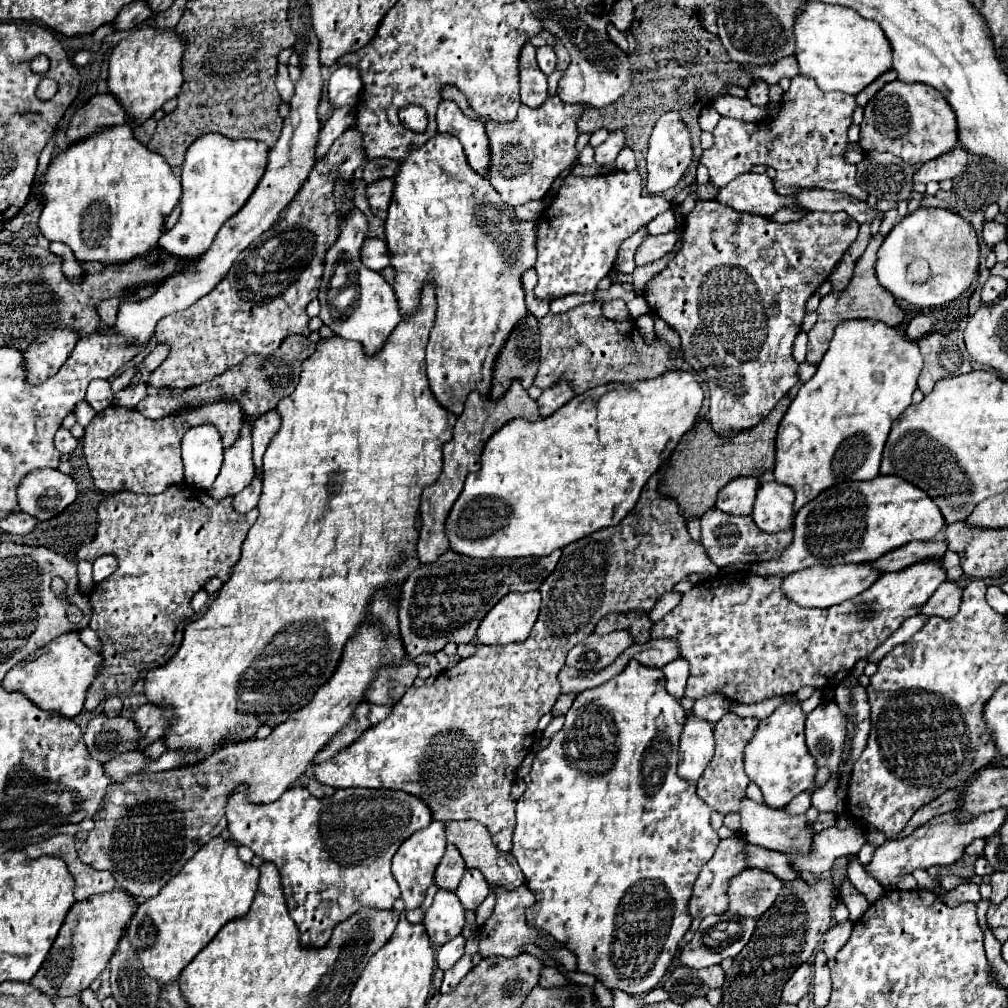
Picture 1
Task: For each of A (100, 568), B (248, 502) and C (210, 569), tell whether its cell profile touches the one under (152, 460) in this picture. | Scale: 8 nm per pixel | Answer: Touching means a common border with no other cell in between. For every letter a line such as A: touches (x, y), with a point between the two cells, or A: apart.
A: apart
B: apart
C: touches (144, 493)

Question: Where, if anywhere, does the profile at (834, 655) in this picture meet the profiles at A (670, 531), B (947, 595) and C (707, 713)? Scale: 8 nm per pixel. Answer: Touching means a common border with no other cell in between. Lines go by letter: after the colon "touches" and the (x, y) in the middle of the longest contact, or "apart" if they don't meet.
A: touches (714, 576)
B: touches (931, 595)
C: touches (714, 693)

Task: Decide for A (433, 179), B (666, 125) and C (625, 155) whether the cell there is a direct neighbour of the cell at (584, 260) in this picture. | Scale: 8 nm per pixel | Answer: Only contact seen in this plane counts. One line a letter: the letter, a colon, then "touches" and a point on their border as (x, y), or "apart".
A: touches (536, 244)
B: touches (650, 192)
C: touches (625, 170)

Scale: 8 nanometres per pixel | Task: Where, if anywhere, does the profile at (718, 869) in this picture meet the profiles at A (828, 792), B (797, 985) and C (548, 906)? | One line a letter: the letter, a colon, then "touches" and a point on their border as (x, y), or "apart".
A: apart
B: apart
C: touches (697, 877)

